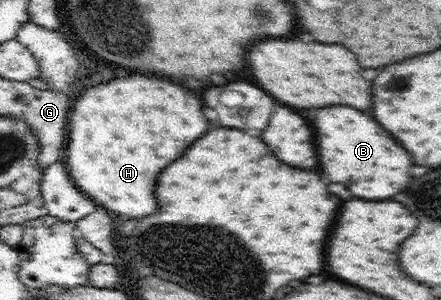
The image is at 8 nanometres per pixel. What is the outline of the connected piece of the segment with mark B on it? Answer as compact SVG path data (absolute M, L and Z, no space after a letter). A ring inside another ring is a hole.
M329 107L319 111L317 119L321 161L335 183L349 185L349 191L361 199L391 199L411 181L413 159L409 151L375 119L353 107Z

